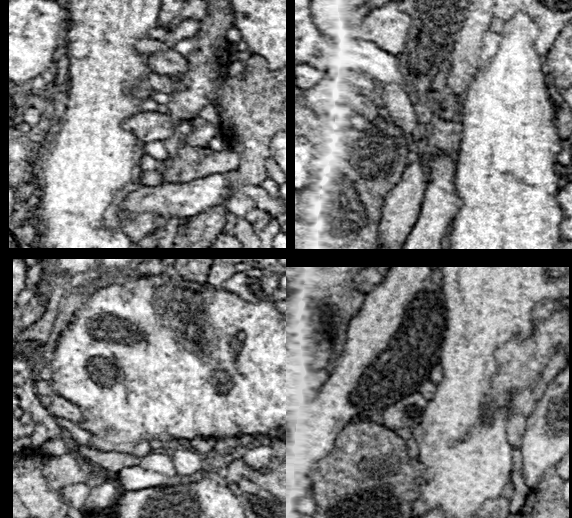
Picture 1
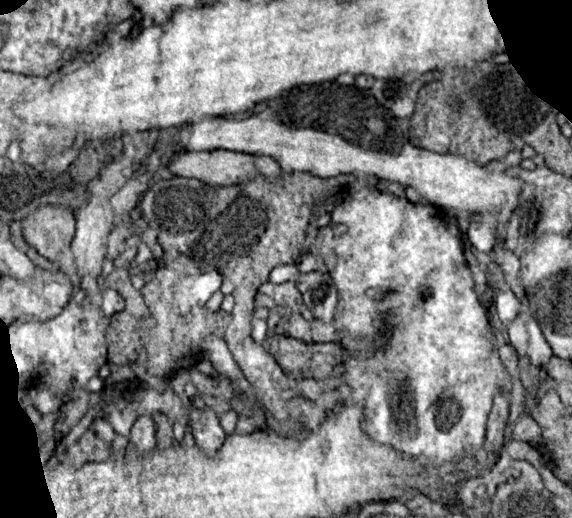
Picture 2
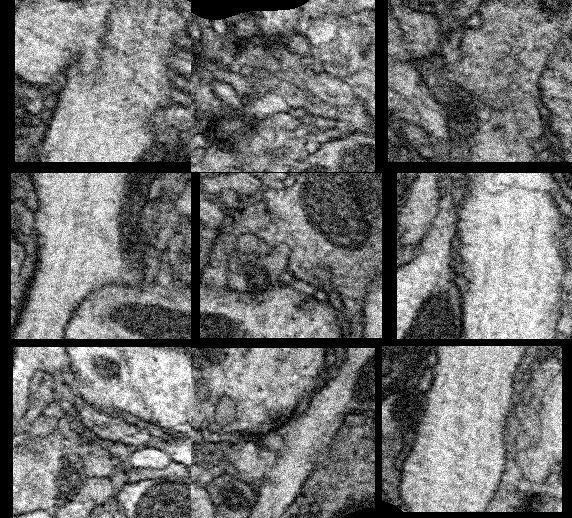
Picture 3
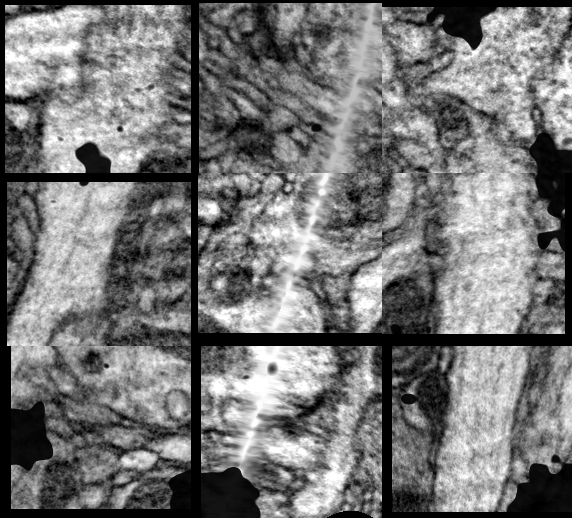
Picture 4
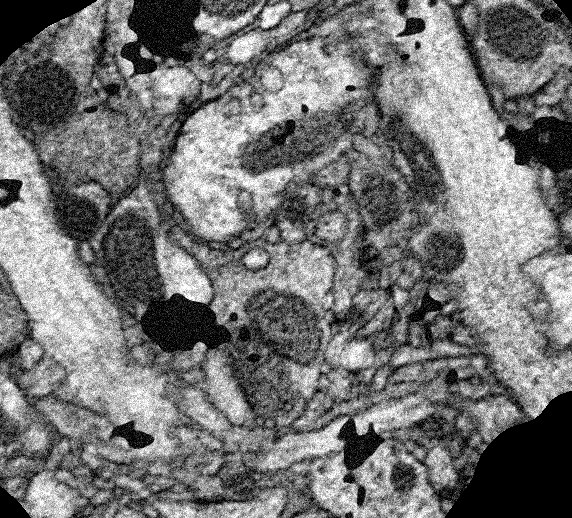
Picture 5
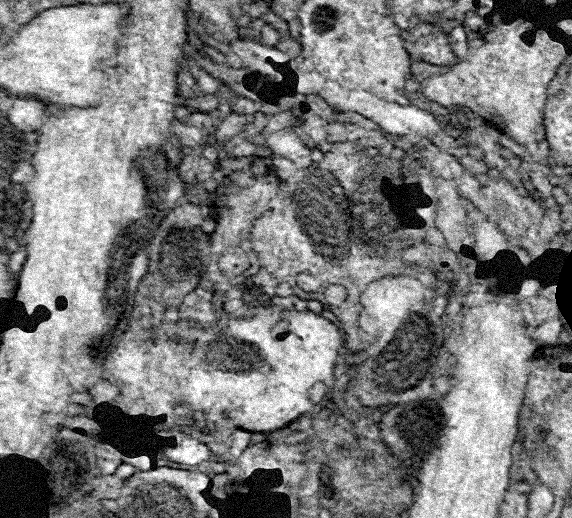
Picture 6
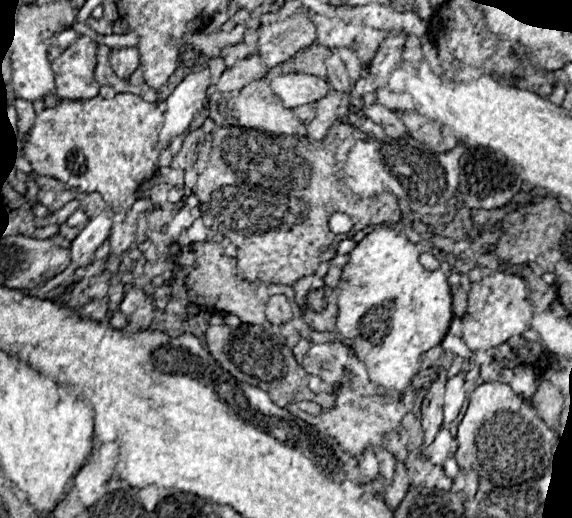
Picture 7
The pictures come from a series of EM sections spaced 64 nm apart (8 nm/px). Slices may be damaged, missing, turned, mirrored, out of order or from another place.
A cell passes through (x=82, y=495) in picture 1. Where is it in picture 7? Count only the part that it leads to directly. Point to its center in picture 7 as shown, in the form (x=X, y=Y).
(x=467, y=484)

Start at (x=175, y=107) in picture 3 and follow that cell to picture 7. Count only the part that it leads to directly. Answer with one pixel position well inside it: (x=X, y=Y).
(x=139, y=307)

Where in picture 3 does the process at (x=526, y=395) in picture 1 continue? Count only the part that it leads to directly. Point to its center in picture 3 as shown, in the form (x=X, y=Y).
(x=526, y=432)

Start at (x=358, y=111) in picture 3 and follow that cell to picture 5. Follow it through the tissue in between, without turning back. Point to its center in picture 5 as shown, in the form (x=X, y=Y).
(x=320, y=402)

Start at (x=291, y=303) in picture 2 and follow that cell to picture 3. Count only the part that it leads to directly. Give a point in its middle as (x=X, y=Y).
(x=251, y=220)

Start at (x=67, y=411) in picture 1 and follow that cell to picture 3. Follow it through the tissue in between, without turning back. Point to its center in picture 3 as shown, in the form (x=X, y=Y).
(x=109, y=429)

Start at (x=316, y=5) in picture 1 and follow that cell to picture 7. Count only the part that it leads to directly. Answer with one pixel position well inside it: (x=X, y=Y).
(x=110, y=146)

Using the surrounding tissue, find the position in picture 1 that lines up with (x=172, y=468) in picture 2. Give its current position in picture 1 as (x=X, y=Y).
(x=130, y=82)

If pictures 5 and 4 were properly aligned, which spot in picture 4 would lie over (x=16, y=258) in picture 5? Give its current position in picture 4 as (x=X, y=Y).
(x=501, y=402)

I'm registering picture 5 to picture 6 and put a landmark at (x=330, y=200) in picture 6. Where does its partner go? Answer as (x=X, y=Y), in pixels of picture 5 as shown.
(x=289, y=340)

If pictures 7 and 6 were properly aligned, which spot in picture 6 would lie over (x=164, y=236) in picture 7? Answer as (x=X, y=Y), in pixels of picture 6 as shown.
(x=274, y=136)

